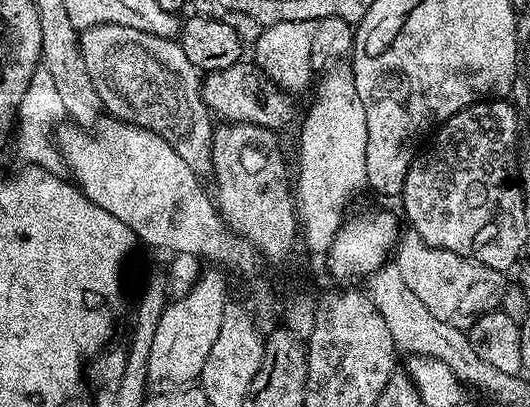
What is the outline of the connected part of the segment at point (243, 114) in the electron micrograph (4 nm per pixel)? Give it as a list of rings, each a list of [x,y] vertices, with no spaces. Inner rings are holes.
[[[246,58],[224,70],[212,70],[208,73],[210,115],[222,122],[259,124],[265,128],[282,130],[282,127],[294,116],[294,104],[290,100],[293,100],[291,93],[272,83],[258,69],[257,64]]]

